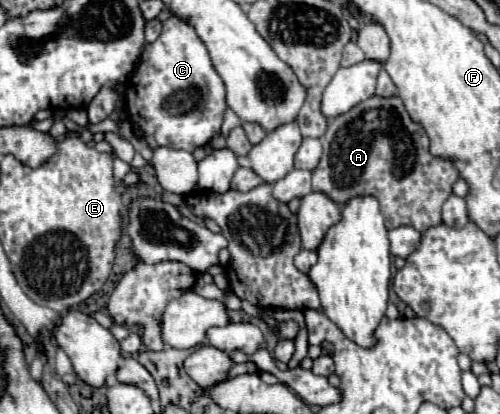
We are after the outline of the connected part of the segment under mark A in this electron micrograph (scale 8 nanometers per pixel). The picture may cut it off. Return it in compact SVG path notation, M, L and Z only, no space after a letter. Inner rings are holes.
M373 96L347 114L329 120L321 144L323 158L313 170L313 190L327 194L337 204L359 194L373 194L381 204L381 214L389 230L397 226L413 226L417 232L423 232L441 224L441 206L451 196L451 188L459 180L459 170L451 160L435 158L429 154L429 138L425 130L409 118L403 102L397 96Z

